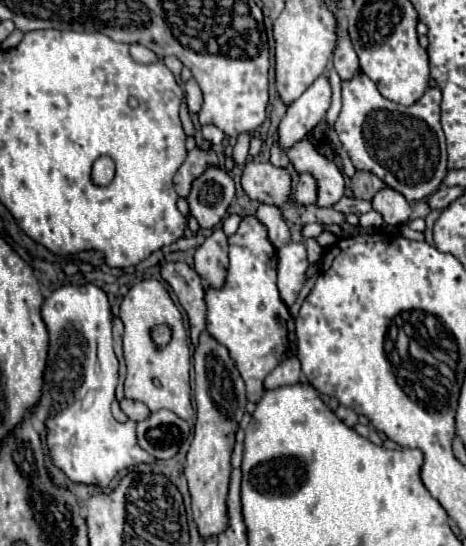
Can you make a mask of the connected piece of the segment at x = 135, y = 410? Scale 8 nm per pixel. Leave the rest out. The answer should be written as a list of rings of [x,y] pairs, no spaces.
[[[123,399],[119,405],[121,405],[123,413],[125,413],[129,419],[133,419],[133,421],[143,421],[143,419],[147,419],[147,417],[151,415],[151,411],[149,411],[143,403],[139,403],[139,401]]]

